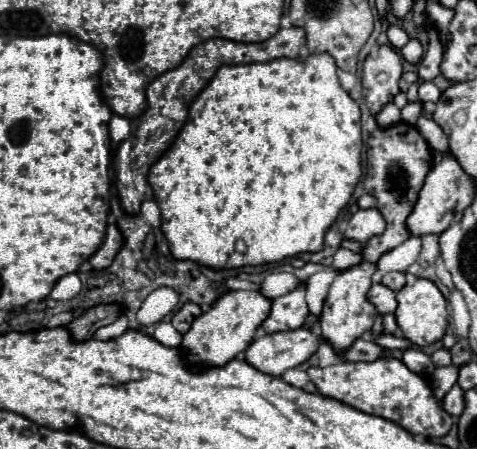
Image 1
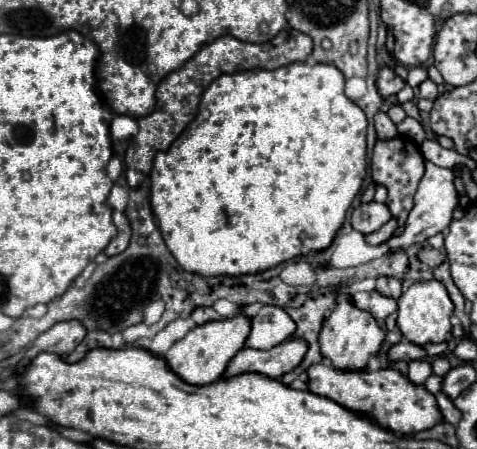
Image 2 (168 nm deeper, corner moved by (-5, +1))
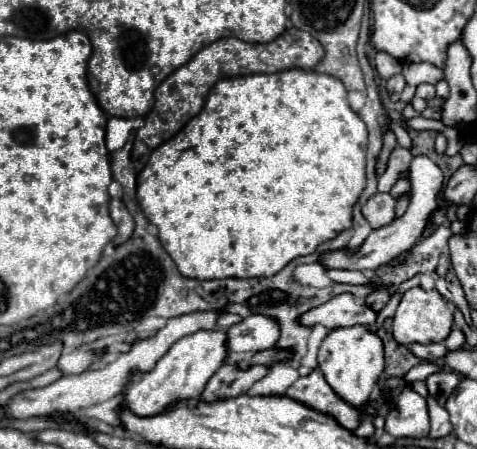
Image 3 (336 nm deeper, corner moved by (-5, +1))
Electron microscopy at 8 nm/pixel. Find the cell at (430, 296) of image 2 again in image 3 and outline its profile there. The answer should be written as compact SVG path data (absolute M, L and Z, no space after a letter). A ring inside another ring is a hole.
M421 287L409 289L403 295L393 317L393 337L401 345L441 343L451 333L451 327L453 327L453 313L449 309L449 303L443 299L443 295L437 289L431 291L425 291Z

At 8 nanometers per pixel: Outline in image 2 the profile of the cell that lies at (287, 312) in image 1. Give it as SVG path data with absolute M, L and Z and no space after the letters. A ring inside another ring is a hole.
M265 305L259 309L255 317L251 317L251 333L245 345L251 349L271 349L289 339L293 331L295 323L285 313L285 309L275 305Z

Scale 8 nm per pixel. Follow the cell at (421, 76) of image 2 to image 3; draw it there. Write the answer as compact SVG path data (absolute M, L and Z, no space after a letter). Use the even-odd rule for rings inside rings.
M405 63L403 77L408 85L417 87L422 83L437 83L443 79L443 71L431 63Z

